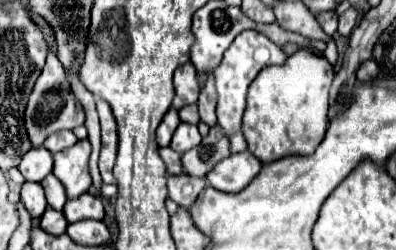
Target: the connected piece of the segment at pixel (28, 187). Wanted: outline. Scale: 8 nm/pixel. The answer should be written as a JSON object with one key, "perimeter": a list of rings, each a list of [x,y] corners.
{"perimeter":[[[24,182],[22,192],[20,192],[20,200],[32,218],[40,218],[46,210],[46,198],[44,198],[44,190],[40,184]]]}

